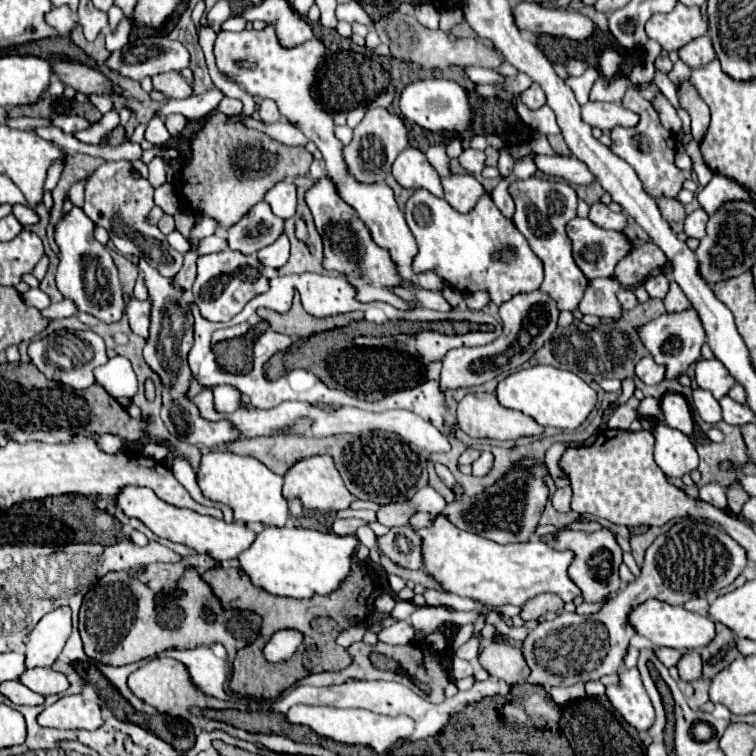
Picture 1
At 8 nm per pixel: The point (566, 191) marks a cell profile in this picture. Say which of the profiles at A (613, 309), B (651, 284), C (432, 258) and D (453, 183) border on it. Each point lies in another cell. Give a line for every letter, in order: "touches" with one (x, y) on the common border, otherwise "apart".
A: touches (583, 293)
B: apart
C: touches (531, 250)
D: apart

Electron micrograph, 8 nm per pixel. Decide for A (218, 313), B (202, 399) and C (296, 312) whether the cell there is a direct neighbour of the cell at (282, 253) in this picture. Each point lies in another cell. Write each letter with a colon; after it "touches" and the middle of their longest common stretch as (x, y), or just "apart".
A: touches (259, 260)
B: apart
C: apart

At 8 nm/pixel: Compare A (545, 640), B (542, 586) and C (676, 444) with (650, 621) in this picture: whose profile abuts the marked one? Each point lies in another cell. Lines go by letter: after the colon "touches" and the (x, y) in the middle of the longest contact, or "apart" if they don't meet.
A: touches (643, 603)
B: apart
C: apart

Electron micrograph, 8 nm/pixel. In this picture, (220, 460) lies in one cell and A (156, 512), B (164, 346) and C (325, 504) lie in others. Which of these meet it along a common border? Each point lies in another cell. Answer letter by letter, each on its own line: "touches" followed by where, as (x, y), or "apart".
A: touches (240, 521)
B: touches (214, 450)
C: touches (282, 490)

